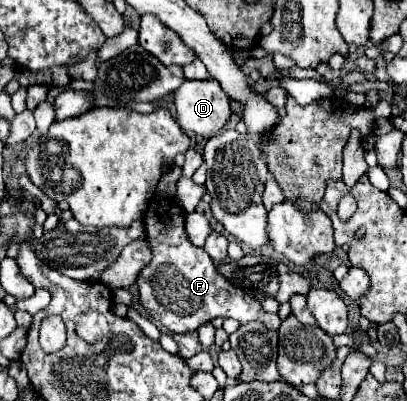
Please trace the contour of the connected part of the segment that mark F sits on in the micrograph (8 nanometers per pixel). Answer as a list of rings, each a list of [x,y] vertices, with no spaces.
[[[159,197],[149,201],[143,215],[147,245],[151,247],[151,263],[139,271],[139,303],[145,311],[171,333],[197,331],[203,323],[217,317],[231,317],[239,323],[261,321],[265,327],[279,329],[281,319],[275,313],[265,313],[261,303],[245,291],[233,287],[219,271],[213,259],[195,247],[185,231],[185,211],[175,197]]]

